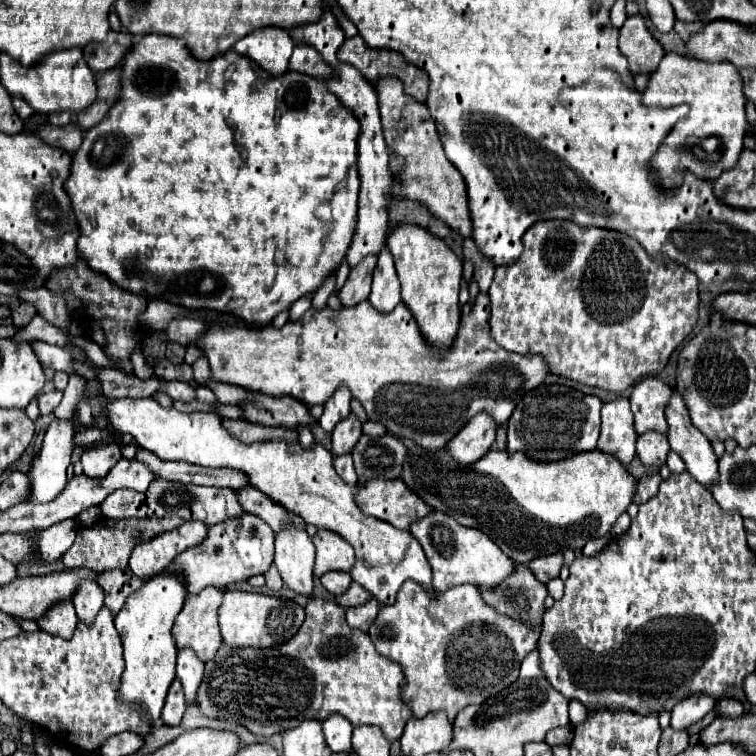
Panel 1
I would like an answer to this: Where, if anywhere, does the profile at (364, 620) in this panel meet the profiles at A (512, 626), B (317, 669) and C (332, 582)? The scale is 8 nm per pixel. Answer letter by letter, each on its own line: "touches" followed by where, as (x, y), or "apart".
A: touches (374, 618)
B: touches (351, 625)
C: apart

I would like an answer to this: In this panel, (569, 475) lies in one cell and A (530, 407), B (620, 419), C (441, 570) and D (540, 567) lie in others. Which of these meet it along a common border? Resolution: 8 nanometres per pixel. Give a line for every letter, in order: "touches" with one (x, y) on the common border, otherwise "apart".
A: touches (547, 460)
B: touches (612, 455)
C: touches (478, 529)
D: touches (544, 555)

